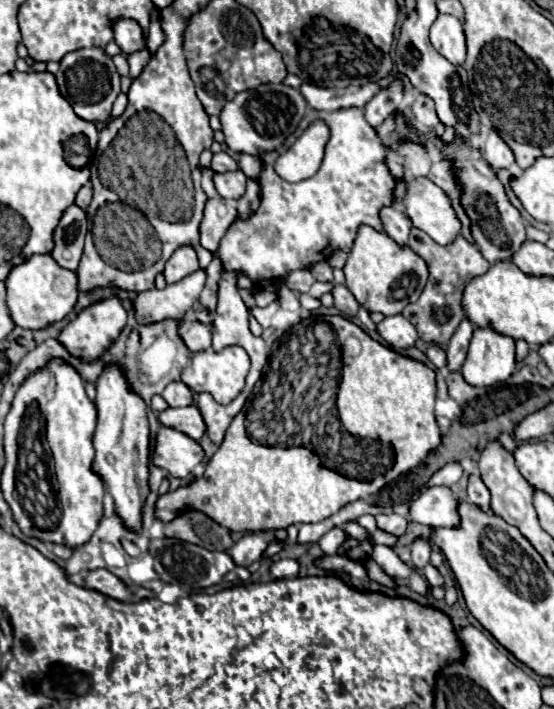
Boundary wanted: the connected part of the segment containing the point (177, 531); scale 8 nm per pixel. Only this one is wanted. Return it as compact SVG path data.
M196 510L182 512L178 518L166 524L164 532L168 538L178 538L196 546L204 546L206 550L230 550L230 546L234 544L226 528Z

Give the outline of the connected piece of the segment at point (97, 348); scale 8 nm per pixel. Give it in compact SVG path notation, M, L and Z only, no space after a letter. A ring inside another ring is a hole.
M108 298L104 302L98 302L78 314L76 320L72 320L58 336L58 342L76 358L82 362L96 362L102 358L102 354L112 346L112 342L120 336L122 328L126 326L126 310L118 298Z

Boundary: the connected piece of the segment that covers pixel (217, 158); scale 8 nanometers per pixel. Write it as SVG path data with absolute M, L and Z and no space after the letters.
M218 152L212 158L212 170L214 172L228 172L228 170L238 170L238 162L226 154L226 152Z

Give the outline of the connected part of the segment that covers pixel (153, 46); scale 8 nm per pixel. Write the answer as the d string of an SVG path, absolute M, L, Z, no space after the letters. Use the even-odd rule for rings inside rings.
M152 8L150 14L150 24L148 24L148 52L150 56L154 56L154 52L158 50L158 46L164 42L164 32L160 28L160 10Z

